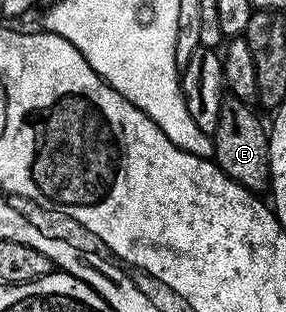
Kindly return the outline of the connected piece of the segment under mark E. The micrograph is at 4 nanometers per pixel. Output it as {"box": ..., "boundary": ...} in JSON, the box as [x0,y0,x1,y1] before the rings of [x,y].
{"box":[211,93,270,192],"boundary":[[[226,93],[221,101],[219,108],[218,126],[211,135],[213,141],[212,157],[215,159],[217,166],[231,180],[235,180],[240,186],[246,186],[248,190],[261,192],[261,189],[270,185],[269,176],[269,132],[266,123],[261,123],[257,119],[257,114],[253,111],[254,107],[248,102],[239,100],[235,95]]]}

